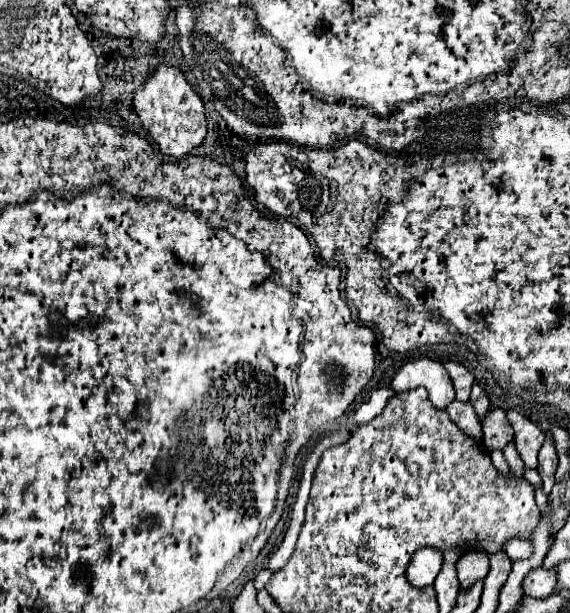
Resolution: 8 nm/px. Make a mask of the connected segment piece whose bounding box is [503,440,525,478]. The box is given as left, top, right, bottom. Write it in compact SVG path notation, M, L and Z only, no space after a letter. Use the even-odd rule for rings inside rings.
M510 441L503 449L503 454L510 466L511 472L514 476L521 478L524 473L524 463L517 452L515 441Z

